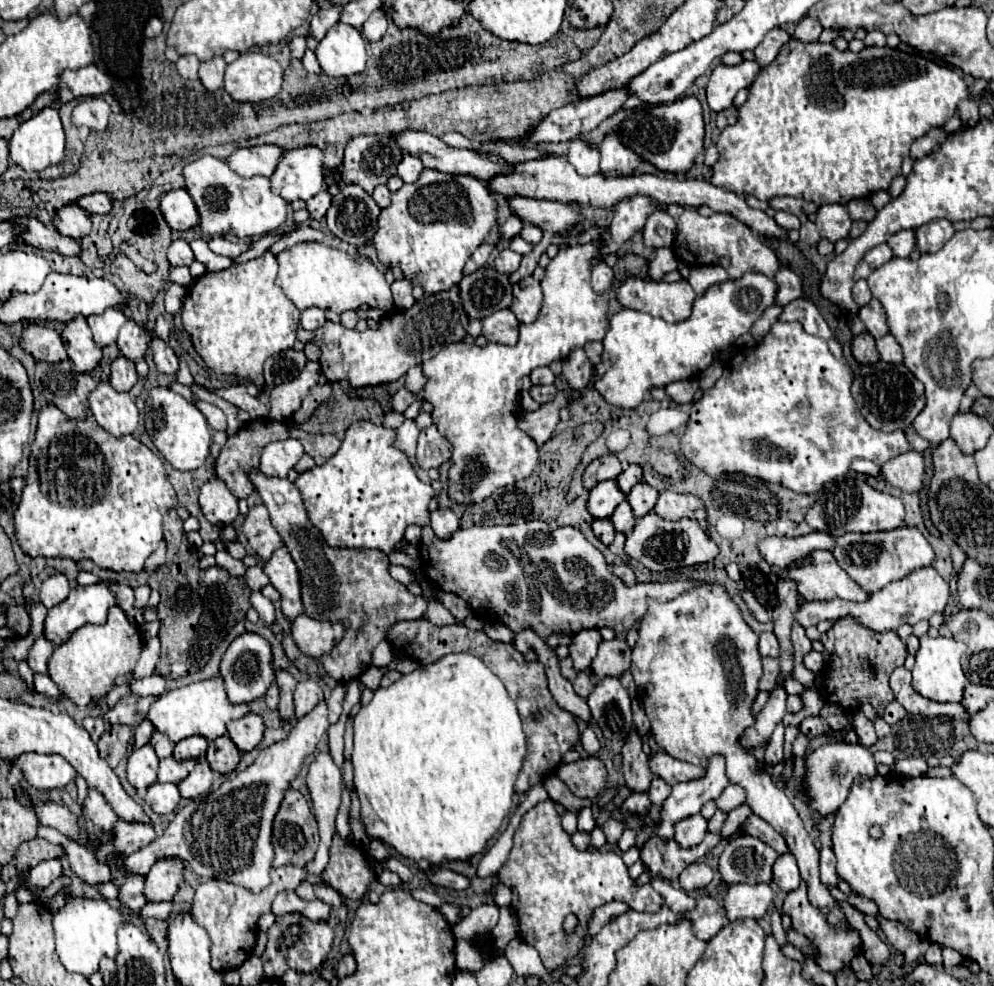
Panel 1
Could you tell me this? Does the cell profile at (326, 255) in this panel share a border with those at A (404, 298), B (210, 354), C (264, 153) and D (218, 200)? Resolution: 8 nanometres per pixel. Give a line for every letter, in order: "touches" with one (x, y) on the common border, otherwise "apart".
A: touches (392, 296)
B: touches (281, 288)
C: apart
D: apart

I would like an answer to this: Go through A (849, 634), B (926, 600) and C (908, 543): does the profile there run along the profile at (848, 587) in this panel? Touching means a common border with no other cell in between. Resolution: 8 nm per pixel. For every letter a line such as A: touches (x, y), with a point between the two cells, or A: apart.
A: apart
B: touches (839, 599)
C: touches (848, 573)

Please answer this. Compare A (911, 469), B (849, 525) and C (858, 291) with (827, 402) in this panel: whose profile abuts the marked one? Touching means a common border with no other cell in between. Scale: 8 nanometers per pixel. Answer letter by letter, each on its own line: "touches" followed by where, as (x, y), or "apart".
A: touches (895, 456)
B: touches (829, 482)
C: apart

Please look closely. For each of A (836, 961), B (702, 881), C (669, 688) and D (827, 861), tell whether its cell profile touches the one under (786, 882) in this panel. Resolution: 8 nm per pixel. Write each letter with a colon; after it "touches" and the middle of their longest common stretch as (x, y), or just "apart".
A: touches (795, 888)
B: apart
C: touches (796, 864)
D: apart

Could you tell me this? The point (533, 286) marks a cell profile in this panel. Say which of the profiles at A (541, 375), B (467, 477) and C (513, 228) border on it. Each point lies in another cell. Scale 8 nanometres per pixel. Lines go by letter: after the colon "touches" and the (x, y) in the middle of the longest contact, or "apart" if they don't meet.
A: apart
B: touches (540, 307)
C: apart

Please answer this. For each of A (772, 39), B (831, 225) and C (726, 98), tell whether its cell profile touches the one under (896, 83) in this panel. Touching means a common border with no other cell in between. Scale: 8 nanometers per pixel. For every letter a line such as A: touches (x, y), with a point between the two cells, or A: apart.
A: touches (777, 54)
B: touches (832, 203)
C: touches (755, 78)

